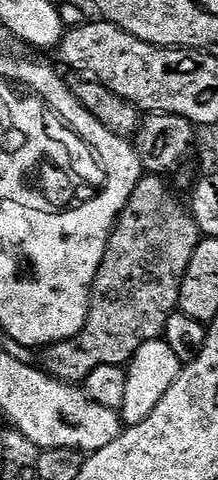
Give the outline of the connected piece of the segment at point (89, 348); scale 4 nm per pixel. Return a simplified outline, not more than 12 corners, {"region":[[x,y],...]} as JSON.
{"region":[[144,174],[111,230],[85,325],[42,352],[79,385],[160,338],[201,236]]}

